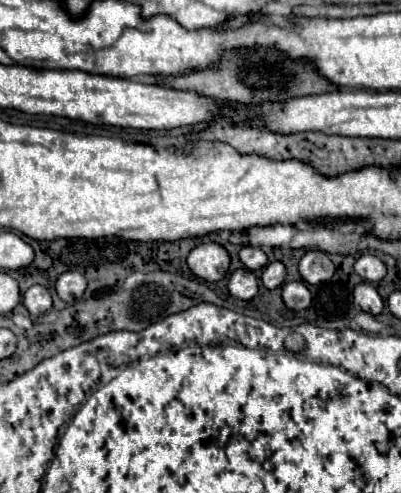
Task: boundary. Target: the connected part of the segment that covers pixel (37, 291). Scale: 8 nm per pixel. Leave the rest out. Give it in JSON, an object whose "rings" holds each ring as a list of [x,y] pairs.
{"rings":[[[31,286],[23,294],[23,304],[31,316],[41,316],[51,308],[51,294],[45,286]]]}

